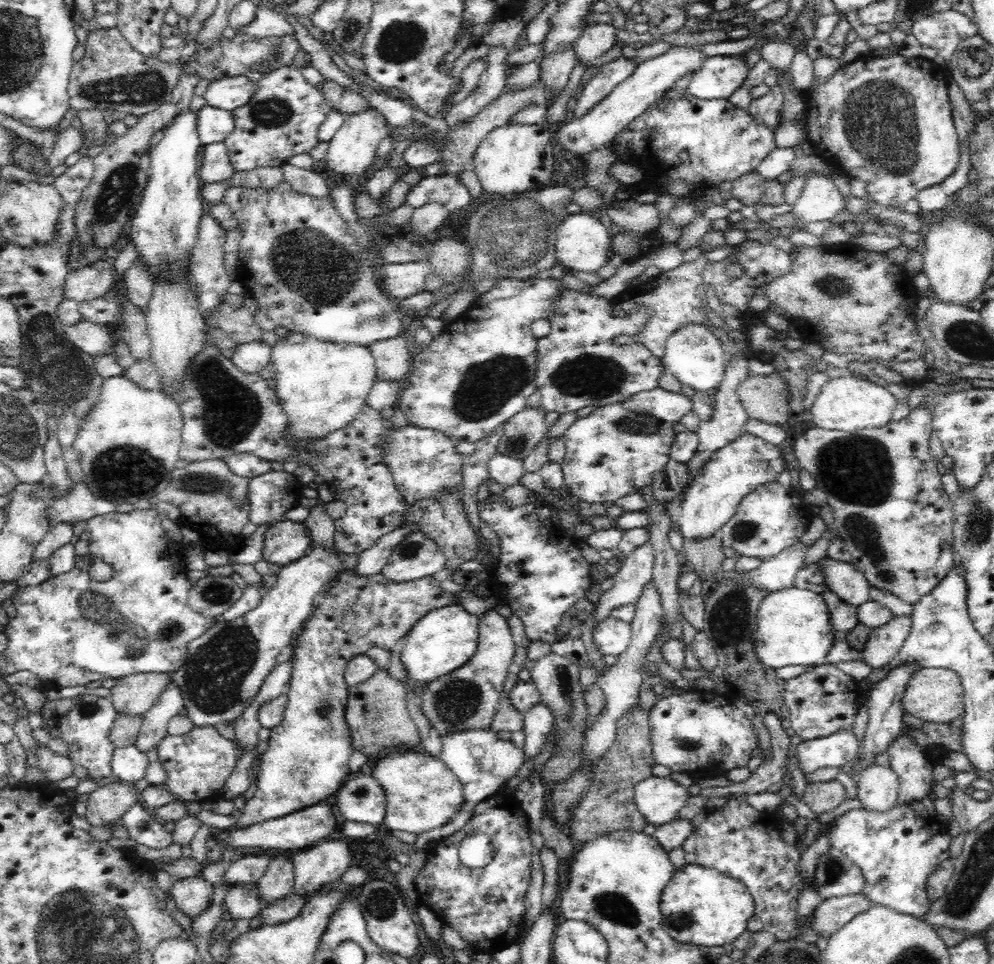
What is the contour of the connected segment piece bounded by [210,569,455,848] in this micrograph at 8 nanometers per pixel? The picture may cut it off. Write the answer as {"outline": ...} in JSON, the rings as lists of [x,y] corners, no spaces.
{"outline":[[[347,570],[339,580],[326,592],[324,600],[316,604],[311,614],[302,622],[292,636],[292,676],[288,684],[287,706],[281,724],[272,728],[269,748],[261,756],[259,781],[252,798],[246,800],[238,824],[228,830],[213,831],[210,841],[214,848],[224,848],[228,844],[228,836],[234,830],[262,824],[286,816],[288,813],[318,804],[333,794],[352,775],[348,766],[353,753],[352,734],[345,720],[345,708],[349,700],[349,687],[343,682],[343,674],[349,659],[365,654],[372,647],[388,649],[404,637],[407,632],[434,608],[442,608],[452,604],[455,596],[440,588],[437,576],[424,576],[411,582],[388,582],[380,572],[372,576],[357,576],[355,570]]]}

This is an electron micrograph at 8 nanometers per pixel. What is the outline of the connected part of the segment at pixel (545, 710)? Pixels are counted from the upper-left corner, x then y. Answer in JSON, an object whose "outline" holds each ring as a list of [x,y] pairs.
{"outline":[[[539,703],[526,712],[526,722],[524,732],[527,741],[524,746],[524,755],[529,759],[534,759],[542,752],[546,744],[548,734],[553,730],[555,717],[548,706]]]}

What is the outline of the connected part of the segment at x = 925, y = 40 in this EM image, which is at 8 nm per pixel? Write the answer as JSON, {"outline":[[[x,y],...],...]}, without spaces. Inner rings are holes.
{"outline":[[[944,10],[914,21],[911,33],[921,46],[931,46],[937,50],[933,60],[948,69],[949,60],[959,42],[965,38],[978,35],[978,25],[964,14]]]}

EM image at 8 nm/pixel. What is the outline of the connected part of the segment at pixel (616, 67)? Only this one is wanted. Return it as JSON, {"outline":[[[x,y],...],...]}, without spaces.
{"outline":[[[624,56],[603,64],[599,68],[599,73],[592,76],[584,85],[580,98],[576,99],[576,104],[572,108],[572,120],[585,115],[596,103],[612,92],[617,84],[626,80],[636,70],[636,66],[636,61]]]}

